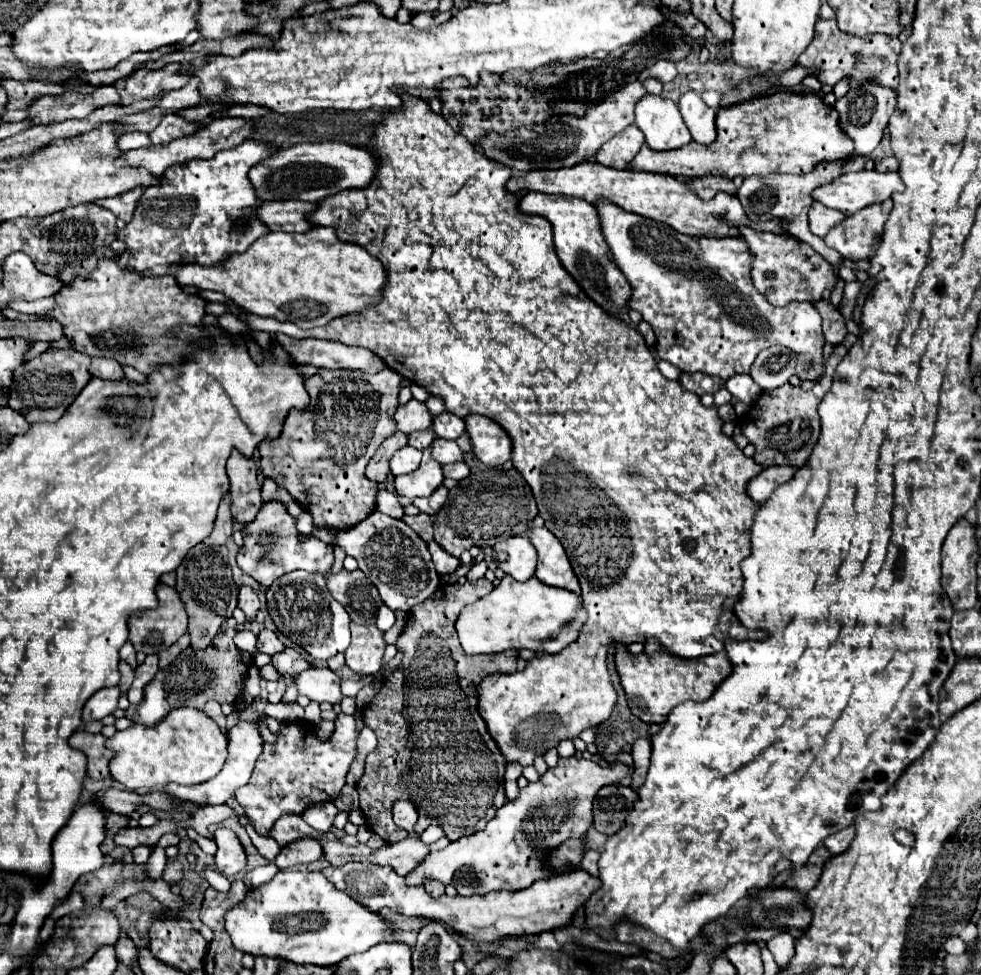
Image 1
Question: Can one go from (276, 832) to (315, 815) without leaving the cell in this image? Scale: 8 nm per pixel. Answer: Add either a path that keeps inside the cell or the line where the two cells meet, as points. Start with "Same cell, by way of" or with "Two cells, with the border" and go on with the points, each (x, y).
Two cells, with the border (302, 814), (303, 819), (313, 829), (316, 829), (316, 832), (323, 832), (325, 834)

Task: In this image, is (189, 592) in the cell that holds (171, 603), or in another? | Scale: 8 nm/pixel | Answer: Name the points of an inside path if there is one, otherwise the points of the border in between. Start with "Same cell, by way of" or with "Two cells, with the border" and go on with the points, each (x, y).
Two cells, with the border (174, 587), (177, 590), (177, 593), (179, 593), (179, 597), (181, 597), (181, 599), (185, 602), (185, 609), (188, 613), (188, 632)

